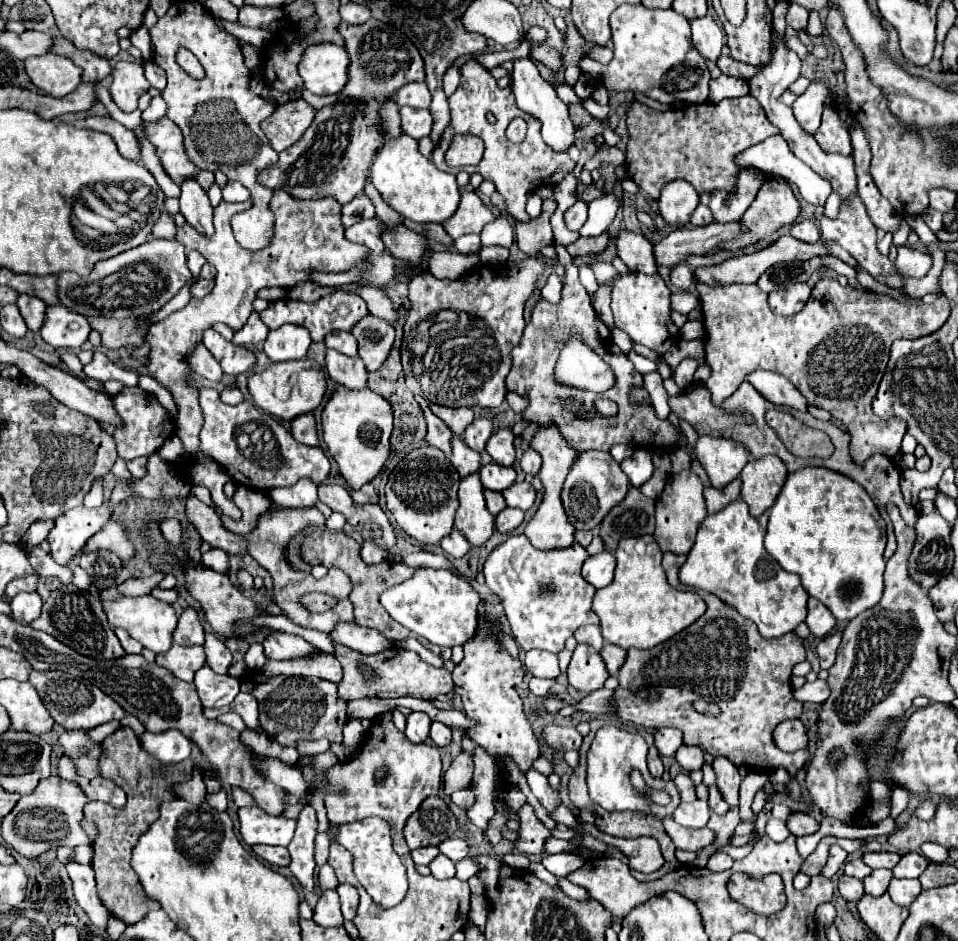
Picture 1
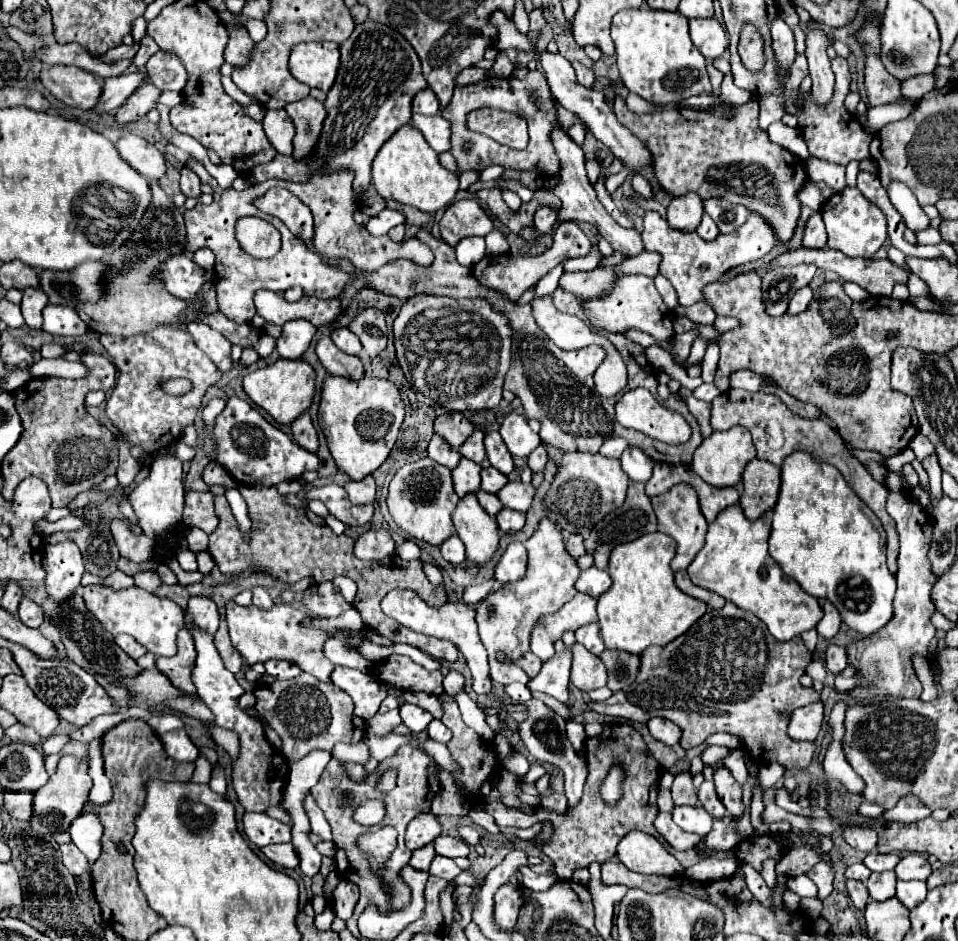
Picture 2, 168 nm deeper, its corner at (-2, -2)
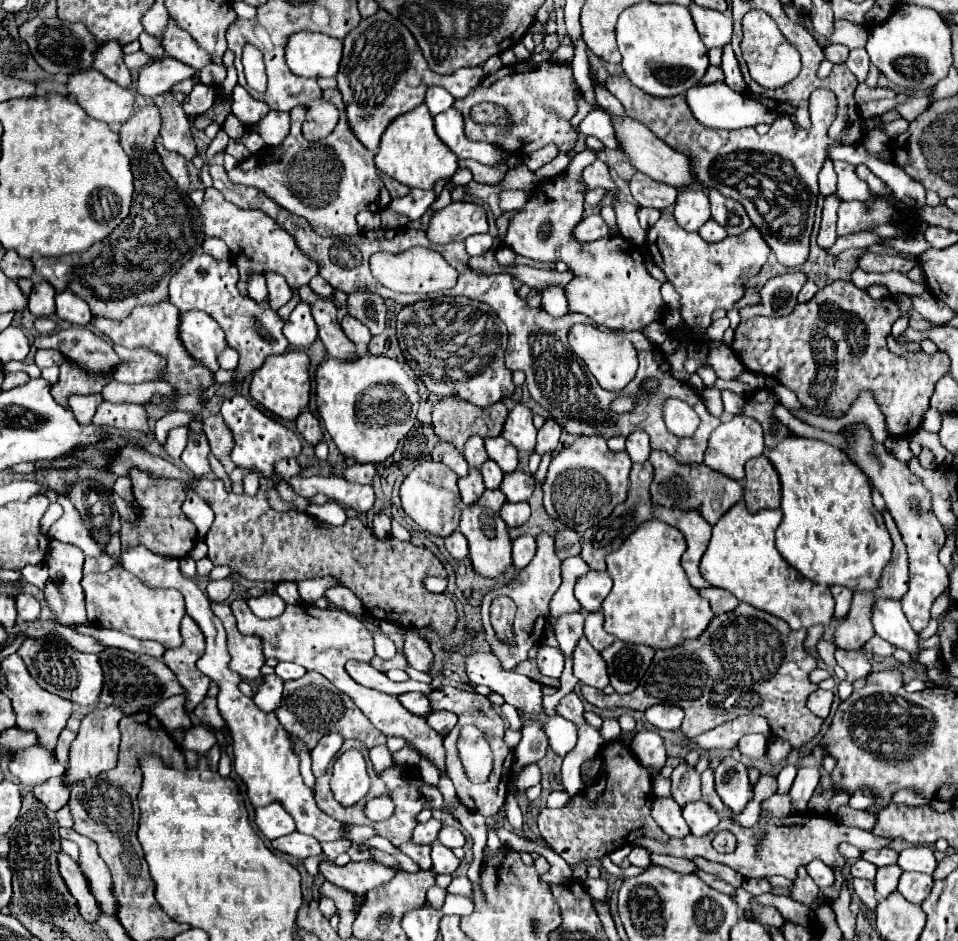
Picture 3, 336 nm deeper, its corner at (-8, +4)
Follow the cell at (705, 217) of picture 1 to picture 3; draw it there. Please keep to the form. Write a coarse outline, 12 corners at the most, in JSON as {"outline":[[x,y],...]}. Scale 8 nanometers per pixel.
{"outline":[[713,218],[701,226],[705,242],[721,242],[725,228]]}

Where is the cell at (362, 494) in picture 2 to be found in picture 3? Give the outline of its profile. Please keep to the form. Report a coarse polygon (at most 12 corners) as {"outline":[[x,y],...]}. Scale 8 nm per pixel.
{"outline":[[375,464],[345,468],[343,478],[357,484],[371,484]]}

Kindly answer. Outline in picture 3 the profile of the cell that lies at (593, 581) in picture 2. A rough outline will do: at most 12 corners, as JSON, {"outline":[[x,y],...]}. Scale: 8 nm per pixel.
{"outline":[[587,572],[577,580],[575,598],[597,612],[611,592],[607,572]]}

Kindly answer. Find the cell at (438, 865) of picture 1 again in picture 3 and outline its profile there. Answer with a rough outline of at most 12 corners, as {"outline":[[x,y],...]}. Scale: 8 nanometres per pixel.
{"outline":[[441,842],[431,844],[433,870],[453,874],[459,858]]}

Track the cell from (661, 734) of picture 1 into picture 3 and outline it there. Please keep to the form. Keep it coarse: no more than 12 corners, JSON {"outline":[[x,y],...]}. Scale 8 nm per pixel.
{"outline":[[655,704],[645,710],[657,730],[679,730],[683,712]]}

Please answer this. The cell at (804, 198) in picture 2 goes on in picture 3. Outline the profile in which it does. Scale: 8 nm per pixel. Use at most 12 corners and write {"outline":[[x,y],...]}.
{"outline":[[827,158],[819,172],[819,190],[823,196],[835,192],[837,174]]}

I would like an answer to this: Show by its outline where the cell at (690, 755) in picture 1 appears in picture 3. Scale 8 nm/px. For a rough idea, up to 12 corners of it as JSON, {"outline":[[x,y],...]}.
{"outline":[[747,734],[739,740],[739,750],[757,760],[765,754],[769,734]]}

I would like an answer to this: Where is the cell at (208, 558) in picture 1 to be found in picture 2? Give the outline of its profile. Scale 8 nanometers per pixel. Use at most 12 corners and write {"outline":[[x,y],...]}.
{"outline":[[199,552],[199,572],[209,574],[215,566],[215,560],[209,552]]}

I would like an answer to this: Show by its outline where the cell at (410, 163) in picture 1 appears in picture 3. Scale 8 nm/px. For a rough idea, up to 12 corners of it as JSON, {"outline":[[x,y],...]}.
{"outline":[[425,104],[397,116],[375,154],[409,188],[453,176]]}

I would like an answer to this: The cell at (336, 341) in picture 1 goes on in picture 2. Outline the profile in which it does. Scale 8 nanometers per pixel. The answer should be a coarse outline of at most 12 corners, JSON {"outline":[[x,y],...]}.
{"outline":[[335,328],[331,340],[345,354],[359,356],[361,342],[349,328]]}

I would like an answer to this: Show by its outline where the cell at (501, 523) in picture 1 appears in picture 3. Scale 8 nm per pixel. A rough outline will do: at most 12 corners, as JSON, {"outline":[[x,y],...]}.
{"outline":[[505,502],[499,514],[509,528],[529,520],[529,504]]}

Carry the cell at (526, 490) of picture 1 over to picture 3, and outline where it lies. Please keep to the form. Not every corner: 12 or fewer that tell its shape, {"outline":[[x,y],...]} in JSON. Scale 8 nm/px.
{"outline":[[515,470],[499,490],[509,502],[529,500],[535,478]]}

